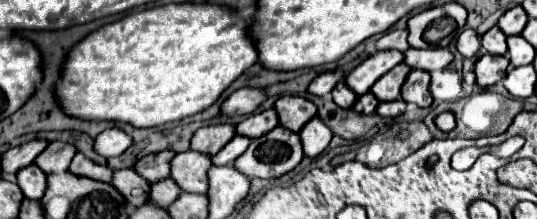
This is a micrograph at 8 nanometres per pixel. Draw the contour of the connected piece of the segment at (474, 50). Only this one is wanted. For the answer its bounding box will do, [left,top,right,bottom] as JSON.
[456,30,480,58]

